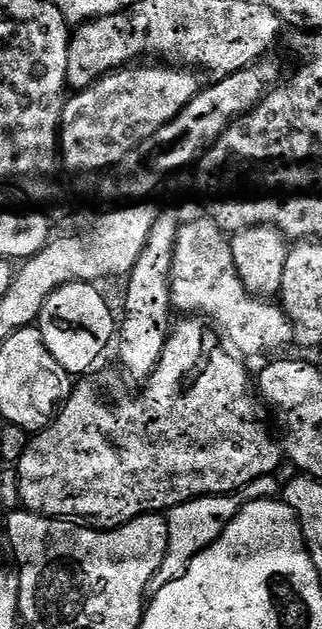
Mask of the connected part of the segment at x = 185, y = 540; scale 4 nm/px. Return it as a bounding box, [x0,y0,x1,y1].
[151,475,280,590]

